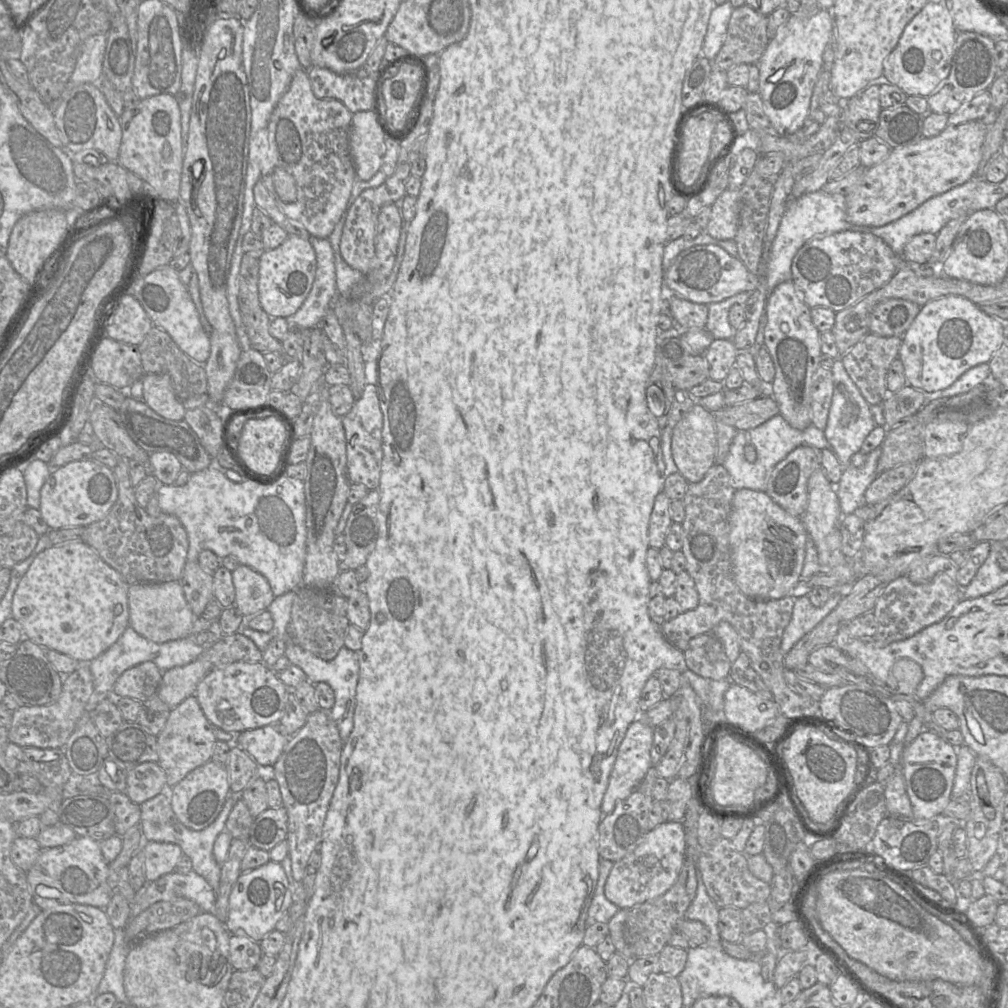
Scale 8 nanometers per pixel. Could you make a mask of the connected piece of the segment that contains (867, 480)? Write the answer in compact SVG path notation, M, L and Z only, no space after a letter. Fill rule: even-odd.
M881 446L867 455L865 464L861 467L849 465L843 469L840 481L835 485L843 515L854 513L859 507L866 505L865 492L878 476L878 461L881 456Z

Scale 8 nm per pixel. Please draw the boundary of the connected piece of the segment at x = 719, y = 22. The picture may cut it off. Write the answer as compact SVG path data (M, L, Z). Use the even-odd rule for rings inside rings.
M729 1L714 6L708 21L707 31L702 45L702 55L713 60L726 39L728 25L734 7Z

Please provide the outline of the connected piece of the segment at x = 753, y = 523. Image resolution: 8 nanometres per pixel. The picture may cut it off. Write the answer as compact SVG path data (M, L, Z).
M743 488L734 493L729 524L733 575L741 592L756 600L776 600L789 596L789 591L801 579L806 540L809 537L800 519L788 514L766 492Z

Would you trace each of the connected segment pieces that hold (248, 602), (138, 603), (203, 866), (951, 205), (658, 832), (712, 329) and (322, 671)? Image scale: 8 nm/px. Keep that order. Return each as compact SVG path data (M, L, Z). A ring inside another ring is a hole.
M246 565L232 571L235 588L234 606L245 617L267 610L275 596L267 579Z
M179 581L134 583L128 588L129 626L139 635L156 643L187 638L197 616L187 603Z
M162 792L140 804L140 828L144 841L173 843L180 846L183 853L192 861L193 871L202 876L216 892L220 886L221 866L213 856L213 846L217 836L224 831L227 818L235 804L233 798L226 799L218 817L208 827L193 830L186 827L175 815L169 792Z
M974 176L960 186L928 199L915 210L898 220L884 226L875 227L875 229L870 229L870 233L881 238L896 255L902 256L905 245L913 236L921 233L937 235L953 219L960 216L969 216L971 213L982 209L994 209L997 202L1007 196L1001 189L997 189L997 186L1001 186L1000 182L991 183L985 177L979 178Z
M664 822L650 830L632 853L614 862L604 886L604 894L619 909L630 909L657 898L676 882L685 859L686 839L682 822Z
M753 291L740 292L720 302L708 305L708 319L706 329L713 335L714 339L732 339L736 329L729 322L729 309L734 304L744 304L752 295Z
M286 638L285 656L282 656L274 665L270 666L269 668L278 674L292 664L300 667L306 674L308 681L310 681L312 684L315 685L320 682L325 682L333 689L335 703L330 711L325 712L327 712L328 716L335 722L339 730L340 738L344 743L353 730L353 718L356 705L356 688L359 680L360 669L358 653L343 646L334 659L325 661L294 644L289 638Z

